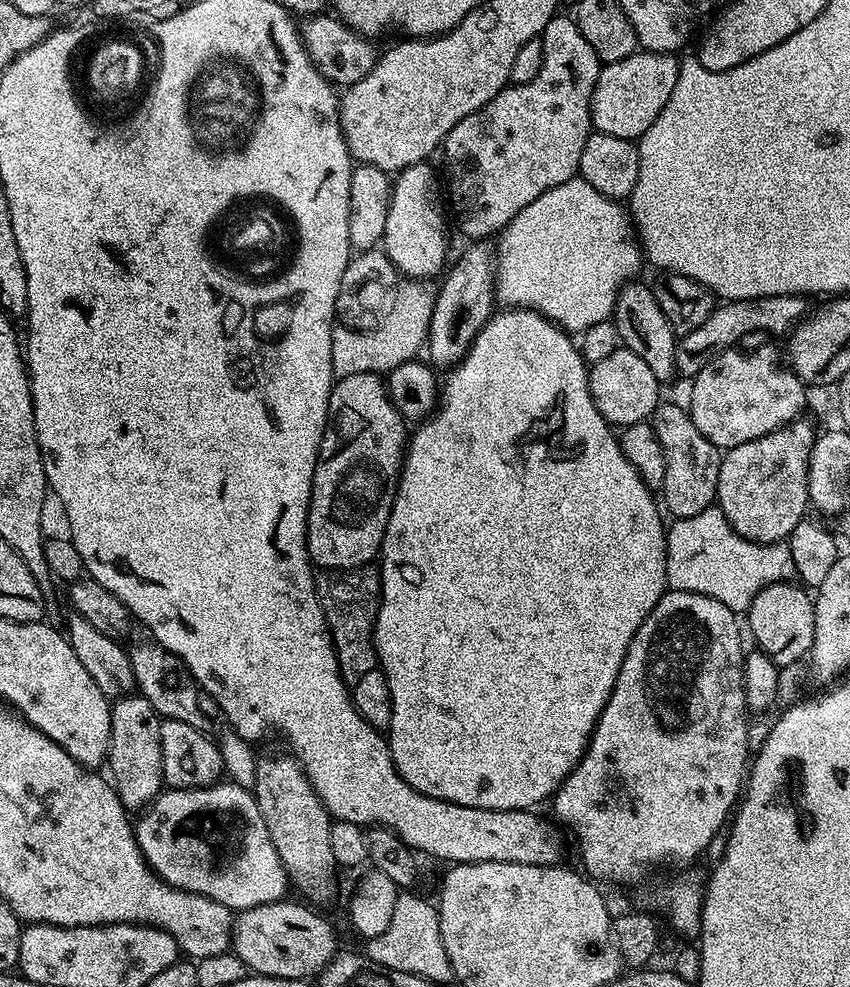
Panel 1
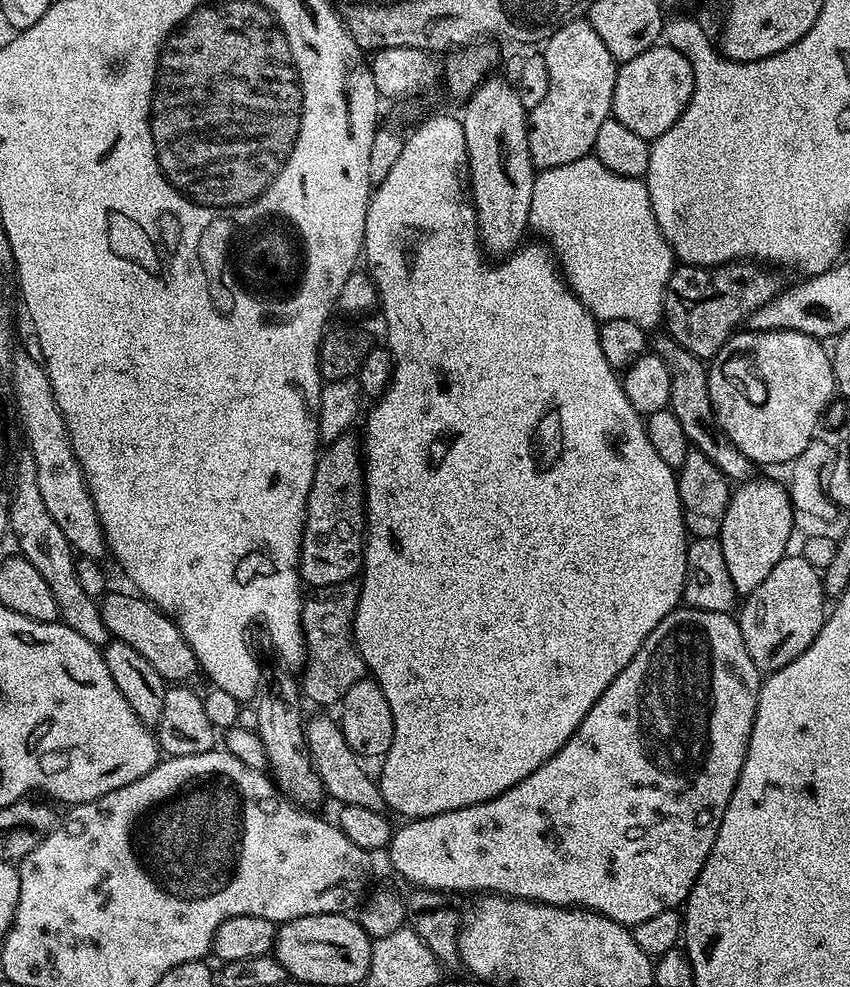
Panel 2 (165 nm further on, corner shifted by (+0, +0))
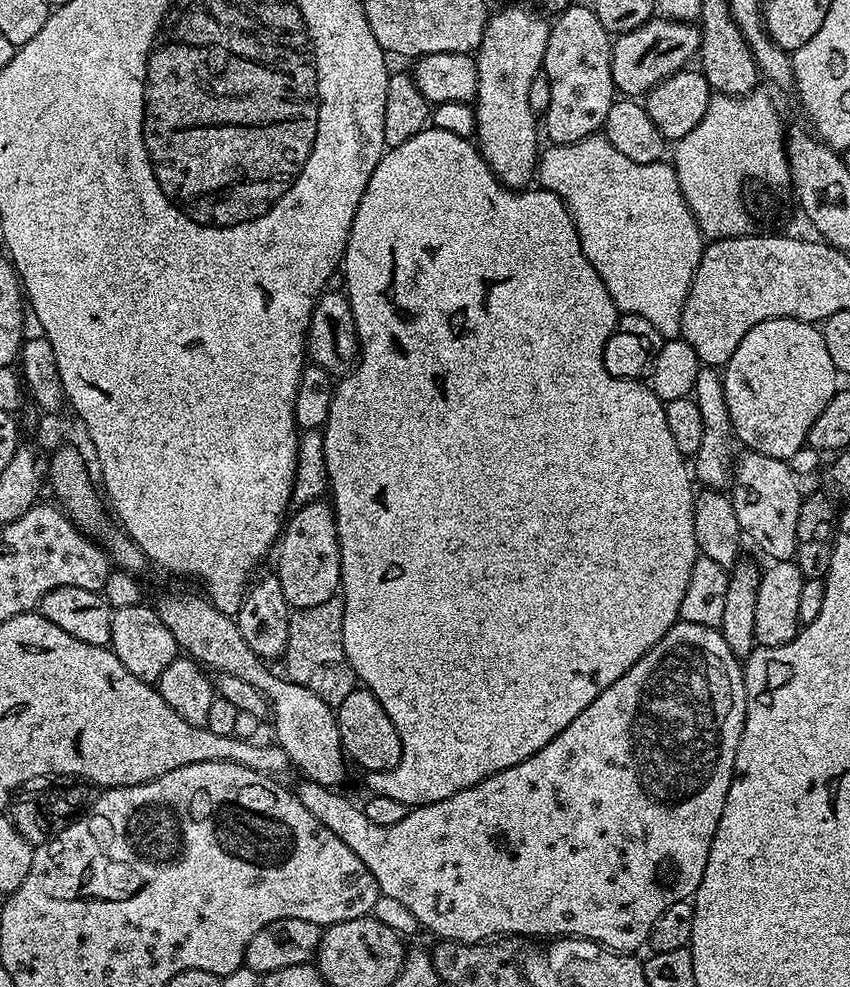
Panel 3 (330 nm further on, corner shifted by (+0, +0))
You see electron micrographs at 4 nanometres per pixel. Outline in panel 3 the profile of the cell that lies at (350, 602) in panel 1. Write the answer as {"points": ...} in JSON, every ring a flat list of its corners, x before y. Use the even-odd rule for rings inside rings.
{"points":[[337,594,326,602,318,602,318,606,306,606,295,609,289,615,290,634,286,638,286,650,282,657,283,675,289,680,298,682,298,686,306,686,306,690,314,690,322,702,337,705,356,687,356,671,346,658,346,650,342,642,342,622,344,621,344,597]]}

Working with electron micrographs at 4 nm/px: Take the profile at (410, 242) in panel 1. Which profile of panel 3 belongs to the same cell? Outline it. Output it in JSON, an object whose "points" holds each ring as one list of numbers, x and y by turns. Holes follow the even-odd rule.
{"points":[[429,126,414,138,410,138,410,142,402,142,402,146,388,148,385,151,374,174,370,174,370,182,362,194,362,202,358,202,358,210,352,219,352,229,348,231,348,245,342,261,342,276,343,272,343,287,352,307,360,351,355,368,333,387,330,414,322,429,330,503,332,513,336,515,340,543,340,592,344,597,342,642,346,658,356,671,357,681,372,692,374,698,378,698,378,702,382,702,382,710,390,714,390,722,394,722,394,730,398,730,398,738,402,742,402,758,398,766,394,766,394,770,369,775,367,791,374,796,395,798,409,806,433,804,458,794,463,788,482,782,496,772,506,770,510,766,518,766,518,762,526,762,526,758,538,754,542,746,546,746,555,736,562,734,562,730,566,730,566,726,570,726,570,722,574,722,574,718,578,718,578,714,582,714,582,710,586,710,586,706,590,706,590,702,594,702,594,698,602,694,602,690,614,686,614,682,618,682,618,678,622,678,622,674,626,674,626,670,630,670,634,662,642,659,663,638,666,630,678,623,682,598,686,598,686,586,690,586,690,570,694,570,694,562,698,555,694,538,694,480,690,475,686,457,680,453,674,438,670,435,670,426,666,426,665,401,659,400,647,383,640,380,614,380,606,370,604,347,610,334,616,329,618,309,614,306,598,270,594,270,586,254,582,254,578,230,574,226,572,215,568,213,568,207,562,202,562,198,539,186,532,186,527,190,505,188,480,156,479,148,471,139,459,137,449,130]]}

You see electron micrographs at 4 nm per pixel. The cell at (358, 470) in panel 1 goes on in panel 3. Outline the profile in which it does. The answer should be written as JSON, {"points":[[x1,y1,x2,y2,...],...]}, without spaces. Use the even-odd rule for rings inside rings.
{"points":[[318,499,297,507,287,517,275,556,274,574,282,586,282,594,286,594,289,609,318,606,318,602,326,602,337,595,340,592,342,566,336,515,332,513,331,503]]}

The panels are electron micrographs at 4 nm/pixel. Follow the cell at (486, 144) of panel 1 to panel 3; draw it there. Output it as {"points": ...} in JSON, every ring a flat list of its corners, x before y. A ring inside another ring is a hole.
{"points":[[569,3,551,21,542,69,550,82,550,106,542,113,542,132,553,145,576,143,603,129,618,92,611,74,613,41,587,3]]}

